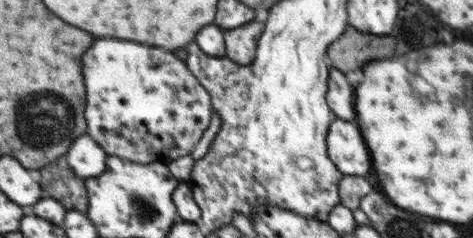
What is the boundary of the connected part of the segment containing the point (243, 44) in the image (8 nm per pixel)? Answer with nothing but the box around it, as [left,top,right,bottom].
[225,21,265,65]

